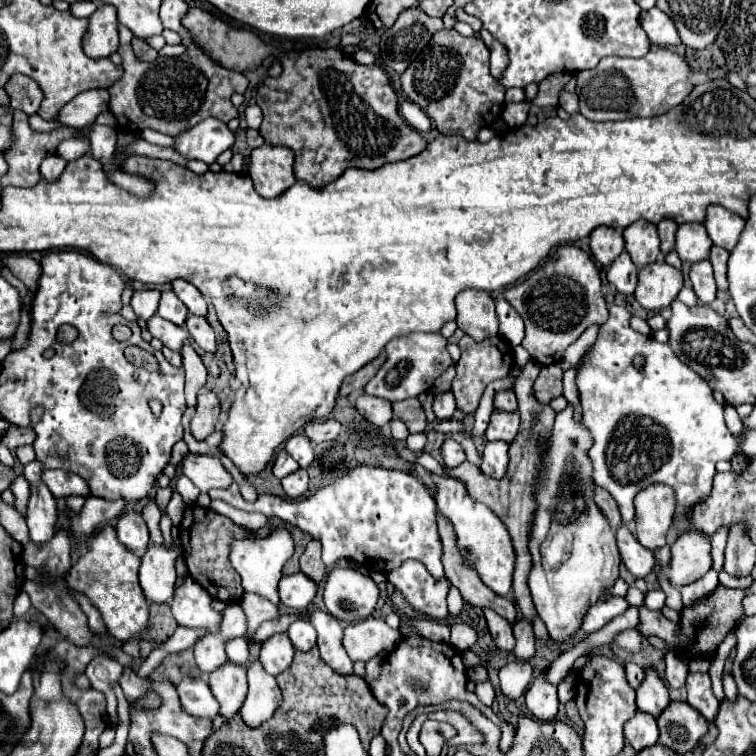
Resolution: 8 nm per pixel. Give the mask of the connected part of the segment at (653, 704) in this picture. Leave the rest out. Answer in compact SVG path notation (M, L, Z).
M648 671L644 683L638 687L636 703L642 713L650 713L654 717L658 717L670 703L668 687L662 679L658 679L658 675L654 671Z

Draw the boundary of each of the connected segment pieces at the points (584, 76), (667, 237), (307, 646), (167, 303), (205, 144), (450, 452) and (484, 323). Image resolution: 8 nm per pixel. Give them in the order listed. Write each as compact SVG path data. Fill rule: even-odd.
M664 47L650 49L650 53L644 55L644 57L640 57L640 59L630 59L630 57L604 57L604 59L596 65L596 69L578 71L578 73L576 73L576 93L578 93L578 97L580 97L580 113L582 113L586 119L590 119L590 121L616 121L616 119L634 119L634 117L658 117L658 115L668 113L670 109L678 107L678 105L682 105L682 101L690 95L690 91L694 89L694 85L692 85L690 79L688 79L690 71L692 71L692 67L688 65L686 57L682 57L682 55L678 55L678 53L670 51L670 49L664 49Z
M664 219L664 221L658 223L658 233L660 233L660 241L662 241L662 247L660 247L662 255L668 255L674 249L674 245L676 245L676 241L674 241L676 229L678 229L678 225L674 221Z
M294 621L288 629L288 637L296 651L310 651L316 645L316 631L310 621Z
M164 291L160 299L158 315L172 321L174 325L184 325L188 317L188 309L186 305L182 305L182 301L178 301L178 297L174 297L174 291Z
M210 117L186 133L178 133L174 137L172 149L180 153L184 159L198 159L204 163L214 163L216 157L234 145L234 133L226 127L226 123Z
M452 439L444 441L444 445L442 445L442 457L444 457L444 465L450 467L450 469L452 469L452 467L458 467L460 463L466 461L464 449L458 447L458 443L452 441Z
M464 289L456 297L458 327L474 341L484 341L498 333L498 317L494 311L494 299L488 291Z

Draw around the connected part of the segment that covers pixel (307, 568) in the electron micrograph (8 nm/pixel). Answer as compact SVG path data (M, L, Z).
M312 539L312 541L306 545L306 551L304 551L302 557L300 557L302 573L306 573L306 575L308 575L310 579L314 579L314 581L322 581L324 571L326 571L324 563L322 563L322 559L320 559L320 553L322 553L320 541Z

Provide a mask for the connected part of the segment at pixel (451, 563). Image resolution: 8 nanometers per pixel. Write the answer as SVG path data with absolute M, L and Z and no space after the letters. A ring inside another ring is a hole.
M436 511L436 523L438 523L440 541L442 541L442 565L444 565L444 573L448 581L460 589L462 599L466 599L470 605L480 607L480 609L484 607L494 609L498 615L502 615L504 619L512 623L516 619L514 603L506 597L496 595L492 589L488 589L482 583L476 569L472 569L466 563L464 555L460 553L458 543L456 543L456 533L450 527L450 521L442 517L438 511Z

